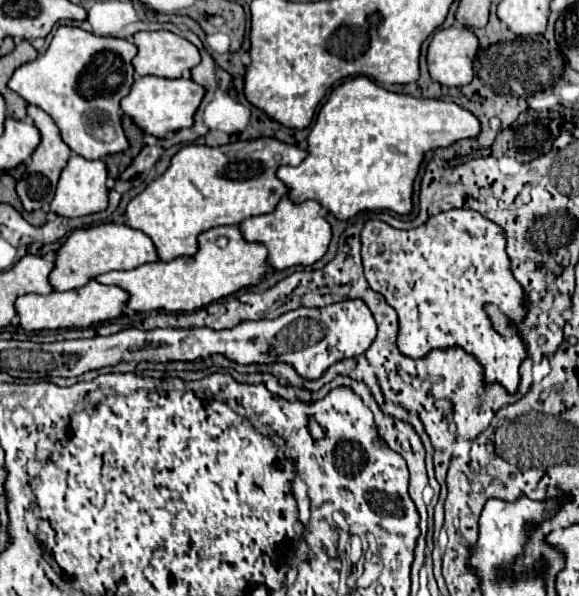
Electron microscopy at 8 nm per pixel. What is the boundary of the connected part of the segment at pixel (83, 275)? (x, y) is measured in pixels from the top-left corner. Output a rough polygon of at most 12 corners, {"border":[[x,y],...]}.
{"border":[[107,223],[57,251],[55,291],[157,259],[151,237]]}

